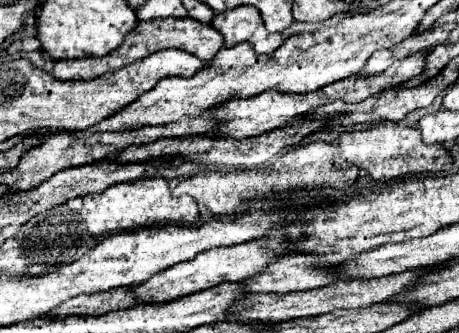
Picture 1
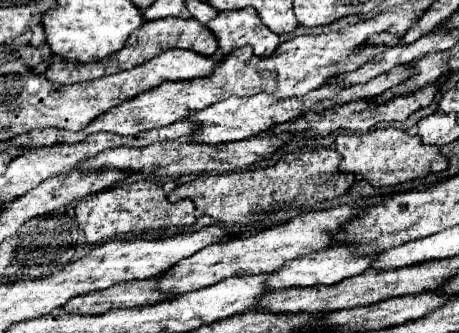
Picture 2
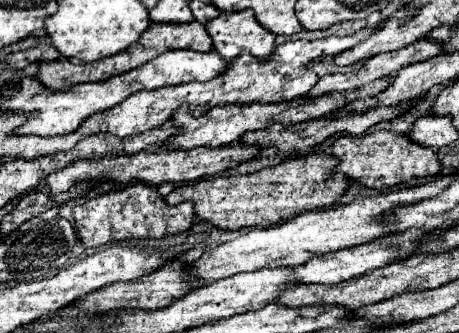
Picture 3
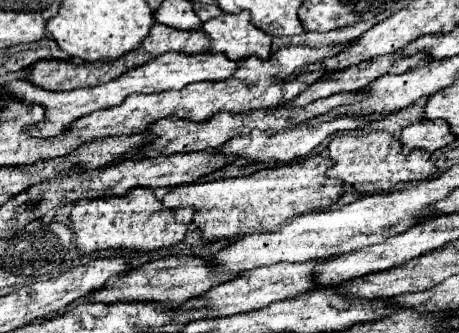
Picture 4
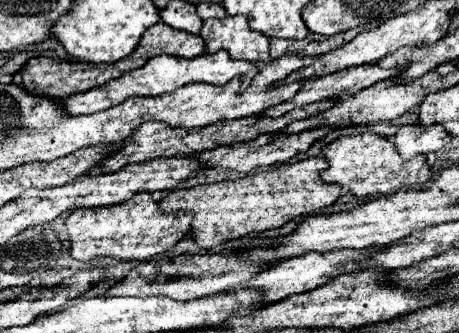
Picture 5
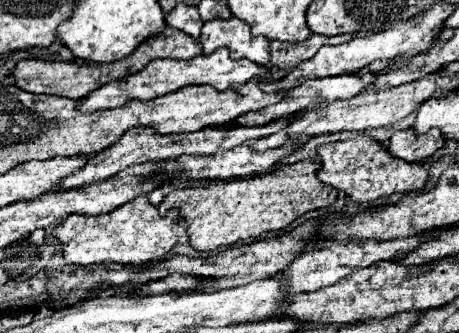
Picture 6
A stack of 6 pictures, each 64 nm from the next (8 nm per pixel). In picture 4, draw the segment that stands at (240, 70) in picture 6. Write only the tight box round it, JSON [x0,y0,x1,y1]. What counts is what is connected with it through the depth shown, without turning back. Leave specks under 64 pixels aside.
[4,52,238,136]

